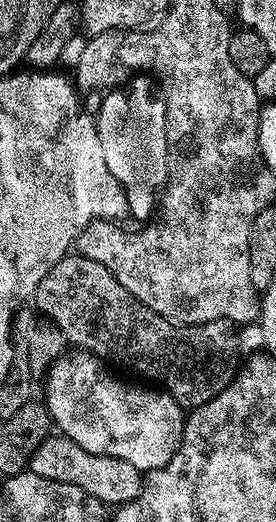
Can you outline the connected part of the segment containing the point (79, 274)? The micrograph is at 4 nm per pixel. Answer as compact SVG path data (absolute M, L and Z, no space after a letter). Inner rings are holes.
M79 253L65 255L62 261L58 261L58 265L54 265L54 269L50 269L50 273L38 285L34 303L40 306L41 313L45 315L43 318L54 325L73 348L86 351L101 361L109 359L110 362L149 379L144 381L159 385L185 409L201 407L218 397L222 389L231 385L242 367L240 336L237 328L227 319L187 325L174 323L154 313L154 309L142 305L138 297L122 289L122 285L118 285L118 277L114 277L114 273L106 269L106 265L98 265L98 261Z

